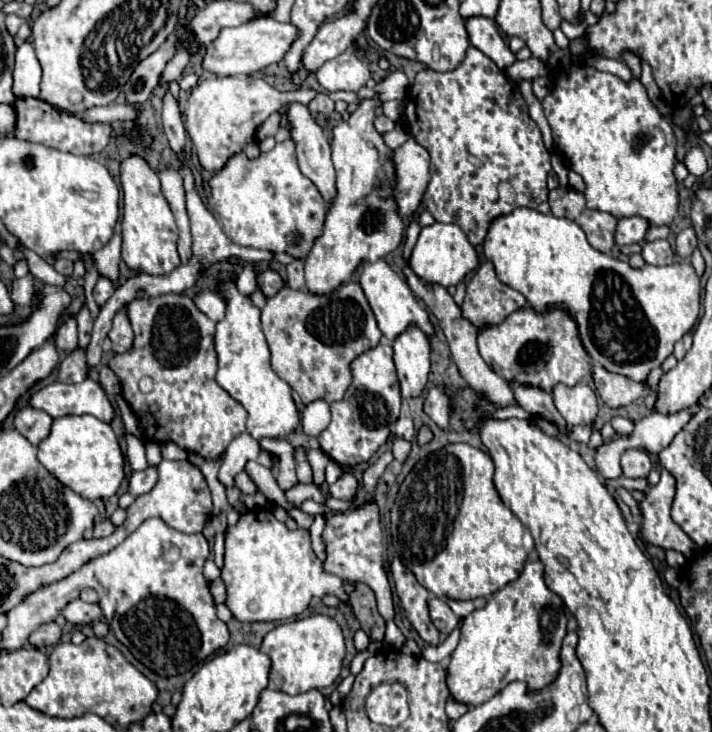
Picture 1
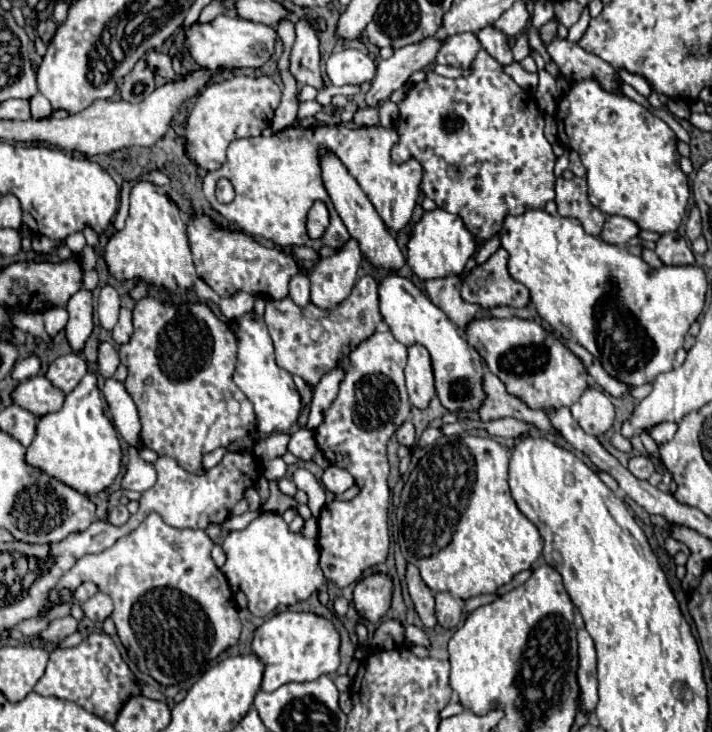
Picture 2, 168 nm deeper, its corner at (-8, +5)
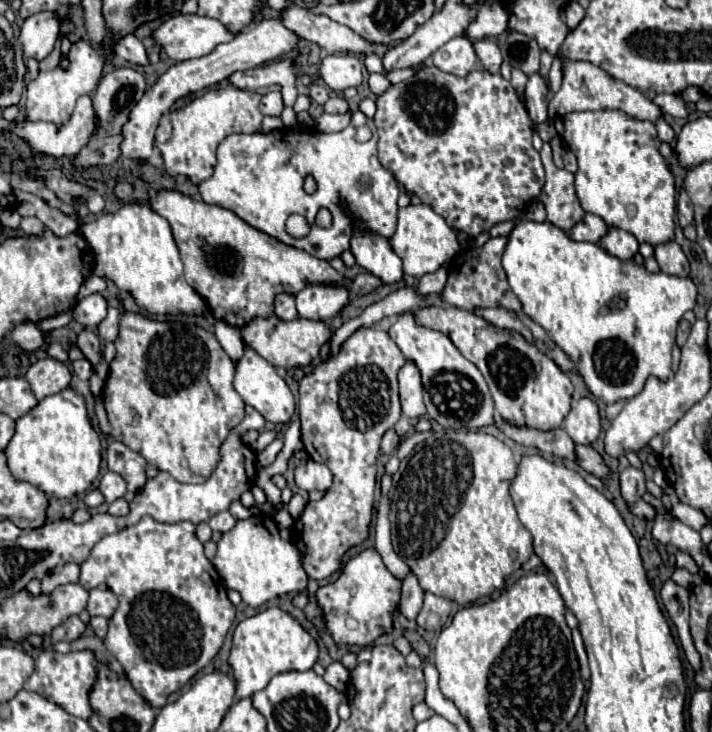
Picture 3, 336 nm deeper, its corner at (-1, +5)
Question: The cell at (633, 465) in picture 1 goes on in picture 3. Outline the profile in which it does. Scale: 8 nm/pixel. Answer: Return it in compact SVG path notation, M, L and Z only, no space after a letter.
M634 466L620 472L620 492L628 504L638 502L642 498L642 494L646 492L644 472L640 468L634 468Z

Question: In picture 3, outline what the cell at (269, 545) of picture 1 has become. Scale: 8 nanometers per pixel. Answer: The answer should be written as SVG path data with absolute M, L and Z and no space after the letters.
M264 514L238 520L230 532L224 532L212 562L224 584L240 592L242 600L252 608L260 608L266 602L276 600L276 596L280 598L286 594L298 594L306 590L308 584L306 570L302 568L302 554L290 540L280 538L278 526L270 516Z

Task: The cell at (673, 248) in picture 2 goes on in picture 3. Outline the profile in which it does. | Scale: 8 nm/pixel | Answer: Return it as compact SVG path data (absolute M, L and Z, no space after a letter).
M674 240L658 244L654 250L654 256L656 256L662 272L674 274L674 276L688 276L690 262L688 262L686 254L682 252L680 244L676 244Z

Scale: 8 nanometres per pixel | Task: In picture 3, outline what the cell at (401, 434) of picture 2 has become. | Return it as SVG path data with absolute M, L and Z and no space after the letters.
M390 428L390 430L384 434L384 438L382 438L382 446L380 446L380 450L382 450L384 454L390 454L390 452L394 452L394 450L396 450L398 442L400 442L398 434L394 432L394 428Z

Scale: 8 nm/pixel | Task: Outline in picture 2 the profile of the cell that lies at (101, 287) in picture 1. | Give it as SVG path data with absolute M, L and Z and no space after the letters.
M105 286L99 292L97 312L99 312L99 324L105 330L113 330L113 326L117 324L117 314L119 314L119 294L115 288Z

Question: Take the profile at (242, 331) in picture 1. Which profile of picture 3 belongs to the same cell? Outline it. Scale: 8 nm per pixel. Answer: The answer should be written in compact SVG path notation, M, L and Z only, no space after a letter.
M244 346L244 356L236 362L234 390L242 396L244 404L256 408L266 422L286 424L286 422L292 418L292 414L294 414L296 402L294 402L294 396L292 396L288 384L276 374L274 366L272 366L268 360L264 360L264 358L262 358L256 350L252 350L250 346Z

